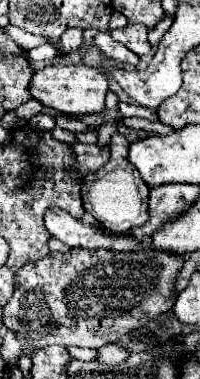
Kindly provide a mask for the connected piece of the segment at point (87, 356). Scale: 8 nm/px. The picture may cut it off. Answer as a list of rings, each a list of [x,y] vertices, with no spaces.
[[[69,346],[67,348],[69,356],[77,358],[81,361],[93,361],[93,358],[97,357],[97,350],[89,350],[89,348],[75,348],[75,346]]]

